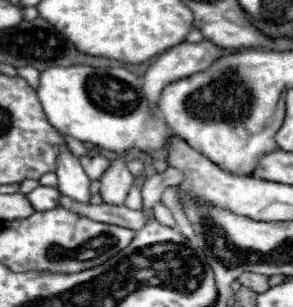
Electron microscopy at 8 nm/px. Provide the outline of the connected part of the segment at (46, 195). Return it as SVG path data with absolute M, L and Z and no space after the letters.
M37 187L27 195L35 211L51 211L59 205L61 191L57 187Z

